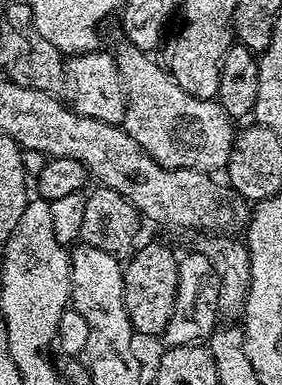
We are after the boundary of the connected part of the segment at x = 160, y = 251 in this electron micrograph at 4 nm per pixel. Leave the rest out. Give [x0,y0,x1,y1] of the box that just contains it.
[124,244,179,338]

